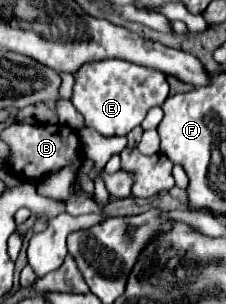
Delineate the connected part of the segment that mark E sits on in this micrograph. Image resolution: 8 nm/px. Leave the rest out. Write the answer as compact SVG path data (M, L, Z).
M119 58L87 62L73 72L73 78L71 102L85 118L85 126L101 136L127 136L135 126L141 126L149 108L161 106L169 96L169 84L163 72Z

